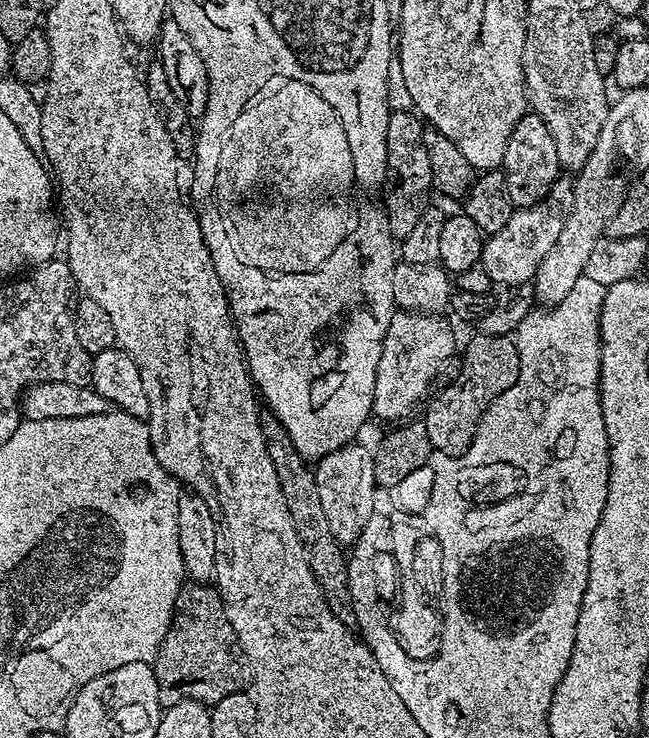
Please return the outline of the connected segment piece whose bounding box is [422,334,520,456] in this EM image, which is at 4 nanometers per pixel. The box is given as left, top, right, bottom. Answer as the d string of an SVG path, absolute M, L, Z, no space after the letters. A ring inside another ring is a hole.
M479 335L465 346L464 369L457 374L456 381L446 385L436 397L433 395L427 401L428 409L422 416L432 447L441 456L461 456L472 445L488 407L502 393L510 390L518 378L520 355L515 339L511 335Z

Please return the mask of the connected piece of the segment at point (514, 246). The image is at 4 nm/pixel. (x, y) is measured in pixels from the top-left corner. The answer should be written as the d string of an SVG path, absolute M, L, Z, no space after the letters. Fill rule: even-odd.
M557 180L542 202L513 211L506 226L485 239L480 264L486 274L490 274L493 285L505 284L508 290L516 290L519 289L516 288L519 284L524 284L527 280L528 283L535 281L542 258L550 254L550 250L558 242L558 234L562 234L562 226L566 226L566 218L572 206L572 184L566 180Z

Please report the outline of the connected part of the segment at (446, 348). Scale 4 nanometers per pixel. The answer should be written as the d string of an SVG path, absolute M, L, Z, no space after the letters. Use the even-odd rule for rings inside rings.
M397 311L393 315L376 371L372 410L377 417L380 415L384 420L396 420L392 422L403 421L407 417L404 415L420 399L423 401L429 395L428 387L432 379L439 374L440 367L451 358L456 348L456 336L444 318L443 315L426 312Z

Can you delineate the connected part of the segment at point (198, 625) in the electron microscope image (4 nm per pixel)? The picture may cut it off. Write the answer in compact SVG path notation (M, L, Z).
M195 582L185 583L181 587L176 599L176 608L172 611L172 624L168 628L168 633L164 635L154 667L161 697L172 702L193 700L199 704L215 706L222 698L226 698L226 694L245 691L244 683L249 683L250 680L248 662L244 659L238 634L234 634L234 626L230 626L228 611L224 608L224 599L220 597L215 587Z

